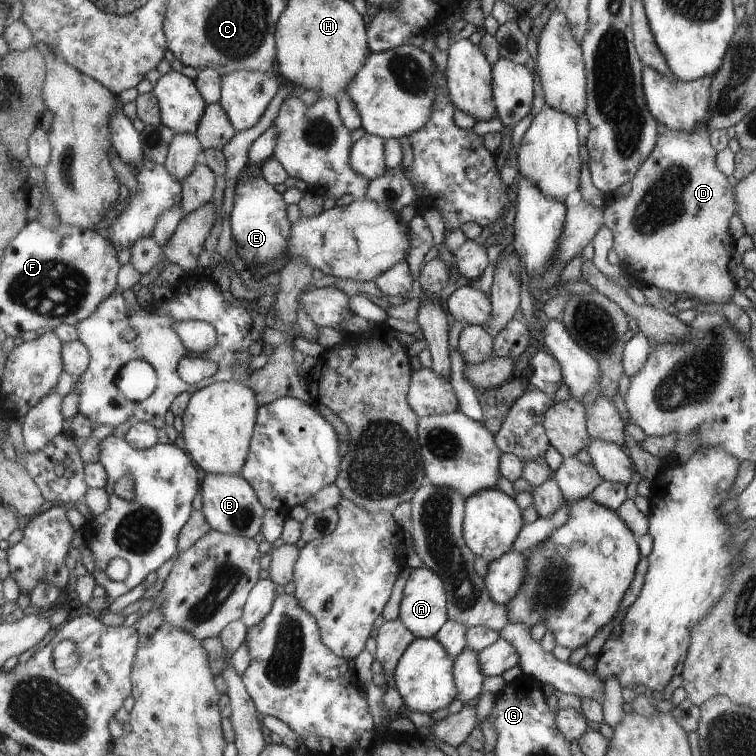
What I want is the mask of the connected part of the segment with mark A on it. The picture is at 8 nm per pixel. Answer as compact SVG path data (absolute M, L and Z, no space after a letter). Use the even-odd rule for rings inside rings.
M426 566L411 569L402 588L398 618L415 637L433 637L448 620L448 616L445 616L445 591L444 581L436 571L429 570Z

